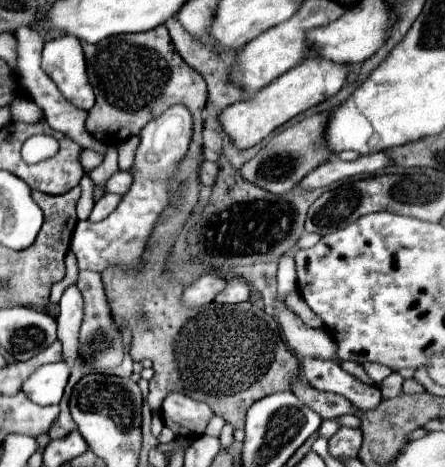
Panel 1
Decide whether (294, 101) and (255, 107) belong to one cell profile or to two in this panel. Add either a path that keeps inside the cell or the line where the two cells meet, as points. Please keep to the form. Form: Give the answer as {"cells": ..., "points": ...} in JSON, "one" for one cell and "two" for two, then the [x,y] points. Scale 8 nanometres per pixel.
{"cells":"one","points":[[273,104]]}

